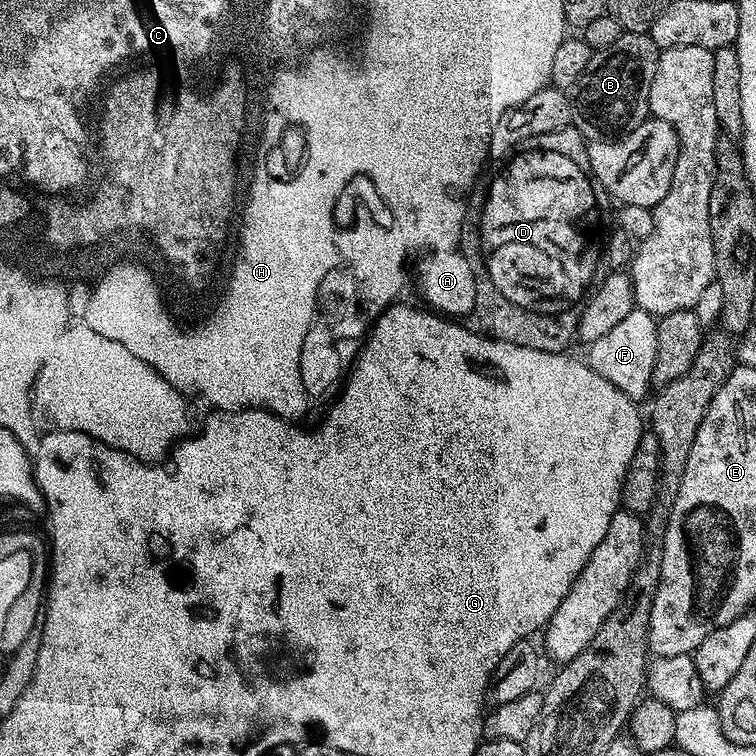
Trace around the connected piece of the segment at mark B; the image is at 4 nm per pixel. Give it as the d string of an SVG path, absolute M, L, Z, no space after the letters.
M621 31L620 36L605 49L593 51L586 70L580 75L576 96L574 92L581 136L592 142L607 142L628 138L631 132L645 127L650 116L650 82L654 82L654 70L658 70L661 51L648 32L625 31Z

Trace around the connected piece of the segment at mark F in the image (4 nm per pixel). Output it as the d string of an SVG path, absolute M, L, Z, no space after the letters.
M634 310L614 326L614 330L609 330L603 338L598 338L593 344L587 345L586 363L588 367L626 394L626 398L640 402L644 395L649 395L648 388L653 387L652 371L654 370L654 358L656 357L656 347L658 338L656 337L657 317L649 312Z

